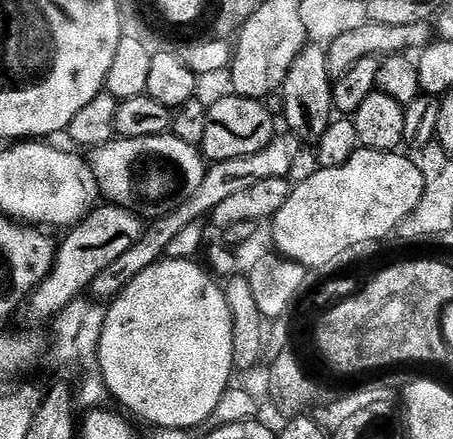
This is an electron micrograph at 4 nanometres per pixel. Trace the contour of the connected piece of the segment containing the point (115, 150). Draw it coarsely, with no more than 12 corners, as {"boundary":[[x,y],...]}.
{"boundary":[[173,134],[115,138],[88,159],[101,199],[146,222],[208,167]]}

